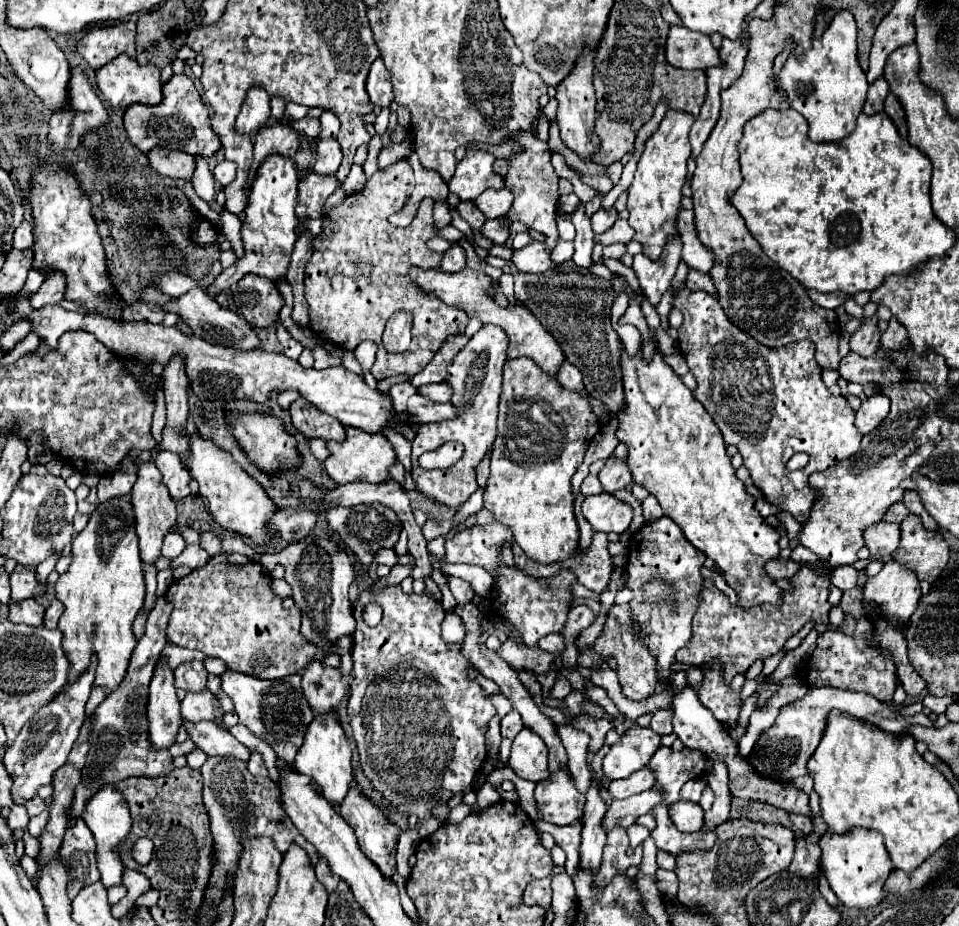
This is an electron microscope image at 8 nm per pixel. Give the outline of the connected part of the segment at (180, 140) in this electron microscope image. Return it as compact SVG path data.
M173 76L163 86L163 102L157 106L141 106L133 104L125 110L123 116L125 130L129 140L141 150L149 152L153 146L163 146L169 150L181 150L187 154L201 154L201 156L213 156L221 148L221 140L211 128L209 122L209 110L201 102L201 94L197 92L195 84L187 76Z

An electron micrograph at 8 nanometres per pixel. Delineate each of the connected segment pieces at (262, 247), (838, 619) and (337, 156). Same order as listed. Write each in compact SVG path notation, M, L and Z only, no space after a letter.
M273 154L265 158L265 162L259 166L251 194L249 194L249 204L247 204L247 218L241 228L243 236L243 246L245 246L245 256L237 260L233 266L225 268L217 280L209 286L207 294L213 298L219 292L231 288L237 284L247 274L257 274L265 276L269 280L279 280L285 278L285 270L289 268L289 258L293 252L293 242L295 242L295 206L297 206L297 184L299 176L295 170L295 164L291 158L281 158L281 154Z
M839 605L833 606L829 611L829 625L832 628L840 629L845 621L844 612Z
M325 138L317 142L313 172L317 174L335 174L341 164L341 146L335 138Z

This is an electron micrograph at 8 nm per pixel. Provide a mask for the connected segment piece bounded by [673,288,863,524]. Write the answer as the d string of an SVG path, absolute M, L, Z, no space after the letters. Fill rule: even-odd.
M683 288L677 296L673 296L673 306L679 308L685 316L679 328L677 342L691 374L697 380L693 396L705 406L707 414L721 430L723 440L727 444L737 446L753 484L763 492L763 496L769 502L777 504L783 512L789 512L797 522L805 524L805 518L809 518L809 510L817 500L817 494L813 494L813 488L809 484L809 476L853 456L859 450L863 438L863 434L853 424L855 412L851 410L849 402L843 396L835 398L823 384L823 370L815 362L813 342L801 340L781 348L767 348L755 342L743 330L737 330L737 326L731 324L725 312L721 310L719 302L707 292L691 292ZM797 452L805 452L811 464L797 472L785 472L785 464Z

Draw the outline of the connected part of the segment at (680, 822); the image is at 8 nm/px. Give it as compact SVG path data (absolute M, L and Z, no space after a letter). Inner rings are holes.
M679 800L669 806L669 818L681 832L697 832L703 826L703 808L699 804Z

